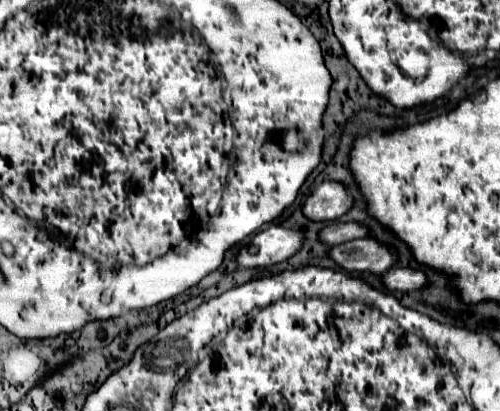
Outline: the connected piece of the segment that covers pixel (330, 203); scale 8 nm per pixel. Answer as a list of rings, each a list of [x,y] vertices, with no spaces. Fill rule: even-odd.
[[[324,180],[306,200],[302,212],[314,222],[330,222],[344,216],[354,204],[354,196],[342,182]]]

